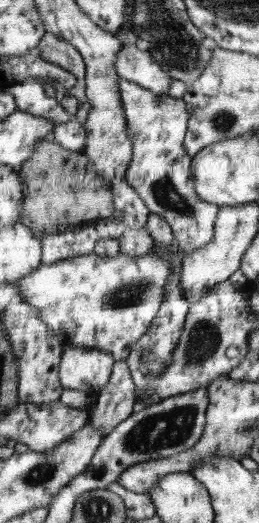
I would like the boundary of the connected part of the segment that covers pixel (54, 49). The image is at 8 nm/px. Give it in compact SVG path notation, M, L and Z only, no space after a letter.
M45 32L42 40L38 43L38 51L44 60L67 69L74 76L84 78L84 59L79 50L66 39L61 39L56 34Z

